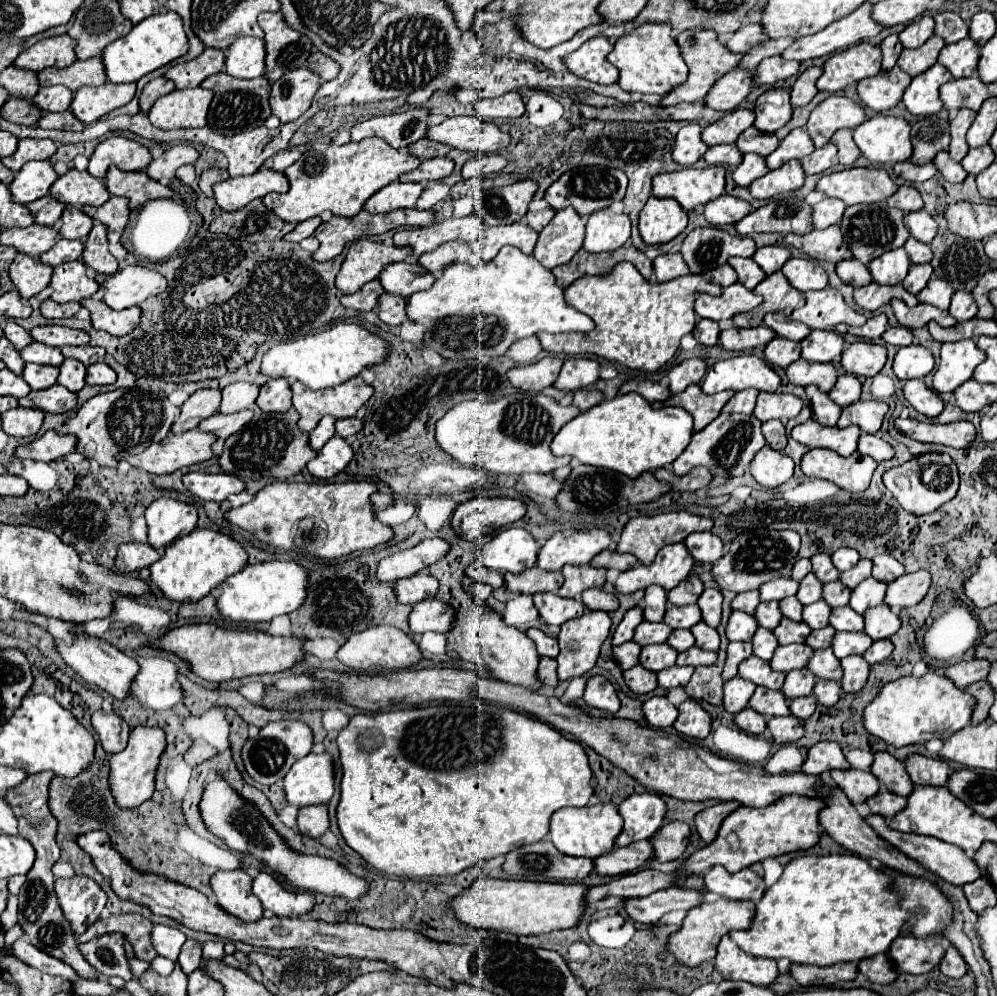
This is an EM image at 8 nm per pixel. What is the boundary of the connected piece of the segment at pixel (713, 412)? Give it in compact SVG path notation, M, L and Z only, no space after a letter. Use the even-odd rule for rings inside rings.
M691 385L679 395L673 395L665 401L665 405L677 405L689 411L695 419L693 431L701 431L707 427L723 409L723 405L733 397L733 391L721 391L717 395L705 395L699 385Z

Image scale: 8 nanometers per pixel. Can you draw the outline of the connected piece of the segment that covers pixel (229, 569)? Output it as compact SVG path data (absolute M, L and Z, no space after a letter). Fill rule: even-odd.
M195 529L193 533L177 539L169 547L159 561L155 561L151 571L151 581L163 593L165 599L171 601L199 601L211 589L215 589L225 577L231 577L247 563L247 551L231 537L217 531Z

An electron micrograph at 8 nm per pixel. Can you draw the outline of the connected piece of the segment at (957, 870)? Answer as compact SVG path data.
M873 813L865 817L865 823L867 823L871 829L875 829L875 833L877 833L883 841L887 841L889 845L897 847L897 851L901 851L905 857L917 861L921 867L925 867L927 871L931 871L931 873L935 873L935 875L939 875L939 877L943 877L943 879L945 879L947 883L951 883L951 885L965 885L965 883L975 881L975 879L981 877L981 871L977 869L975 861L973 861L971 857L967 857L967 855L965 855L961 849L957 849L955 845L949 845L949 843L939 841L939 839L933 839L933 837L923 837L923 835L917 835L917 833L901 833L901 831L897 831L897 829L891 829L891 827L885 823L885 817L873 815Z

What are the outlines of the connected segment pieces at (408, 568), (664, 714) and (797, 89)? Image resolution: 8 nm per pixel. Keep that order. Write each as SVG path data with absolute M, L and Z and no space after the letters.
M425 539L411 549L403 549L381 559L377 565L377 579L391 583L401 577L411 577L443 559L447 551L449 545L443 539Z
M665 695L651 697L649 701L645 701L643 711L645 711L645 719L655 729L665 729L665 727L673 725L677 719L677 713L679 713L677 707L671 705Z
M809 67L809 69L805 69L799 75L799 79L795 81L795 85L791 89L791 105L793 107L803 107L817 95L815 81L819 77L821 77L821 69L819 67Z

